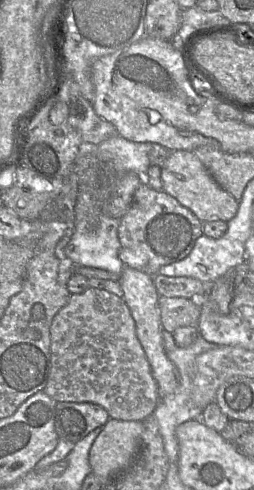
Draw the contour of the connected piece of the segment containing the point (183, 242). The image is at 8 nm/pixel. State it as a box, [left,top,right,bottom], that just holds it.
[118,177,203,276]

